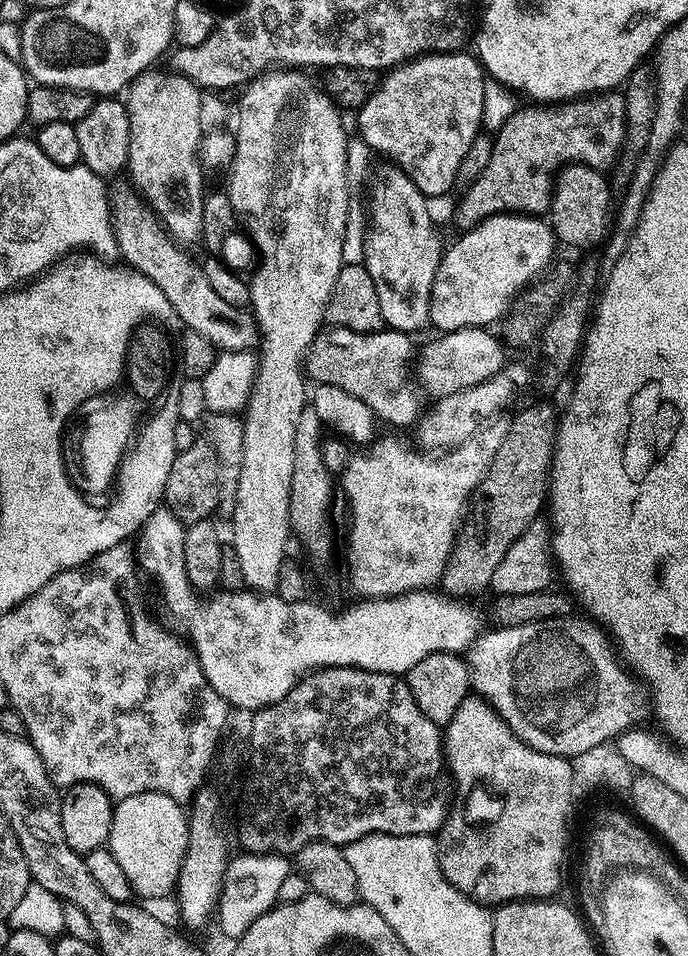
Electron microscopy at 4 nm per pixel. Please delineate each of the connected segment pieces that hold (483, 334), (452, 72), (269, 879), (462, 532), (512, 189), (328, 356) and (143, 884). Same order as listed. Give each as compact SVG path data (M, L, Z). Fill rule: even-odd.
M487 327L463 328L437 335L437 340L430 341L421 352L419 349L415 357L414 376L418 384L420 379L421 386L432 395L432 398L439 398L455 394L458 390L466 390L467 387L478 386L479 383L486 382L498 374L506 363L505 345L488 332L491 331Z
M467 51L438 52L418 56L414 60L396 65L381 79L380 85L358 110L360 116L359 139L373 153L388 154L404 173L418 186L426 198L444 196L456 184L456 175L476 140L483 125L483 86L486 72L479 59Z
M239 853L229 861L224 872L223 886L216 903L216 915L221 932L229 940L244 936L246 930L264 912L275 907L278 902L280 887L286 876L292 871L291 861L280 853Z
M532 404L512 416L512 425L498 454L494 454L494 462L490 462L490 468L472 494L470 507L457 531L456 542L452 545L452 556L444 567L442 584L448 587L446 592L449 597L468 598L464 596L476 596L483 588L487 589L506 550L510 550L512 543L541 515L548 495L548 473L552 467L552 449L556 447L557 423L557 409L552 409L548 404Z
M609 90L588 94L583 98L569 98L559 106L553 106L548 102L536 102L531 106L533 108L517 107L516 112L505 124L494 132L496 141L492 144L492 157L489 158L484 173L469 186L468 193L461 198L460 205L456 208L456 224L460 230L475 228L492 216L523 214L543 217L552 207L554 177L563 165L575 162L591 168L608 170L608 167L611 169L617 163L616 155L621 155L626 126L626 106L619 91Z
M325 327L308 347L307 379L314 380L317 385L338 386L346 390L348 394L366 403L377 421L415 425L418 411L416 396L412 393L413 381L410 379L410 361L414 356L412 340L409 333L395 330L355 332L349 328Z
M161 792L130 794L130 798L115 801L112 810L112 825L108 835L107 848L118 858L126 879L130 881L133 893L148 900L160 900L172 896L182 870L184 855L188 849L188 812L181 801L170 798Z

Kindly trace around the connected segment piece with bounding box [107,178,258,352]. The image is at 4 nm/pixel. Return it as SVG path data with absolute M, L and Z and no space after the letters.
M116 178L107 185L108 208L112 211L112 235L114 244L120 247L124 255L123 263L136 269L174 306L176 320L184 323L183 326L189 332L202 334L202 338L210 338L217 349L226 352L246 352L255 349L258 344L258 329L256 317L251 311L230 306L230 302L224 301L210 286L206 279L203 267L195 264L181 245L173 240L165 228L164 223L156 215L155 209L137 191L127 179Z

